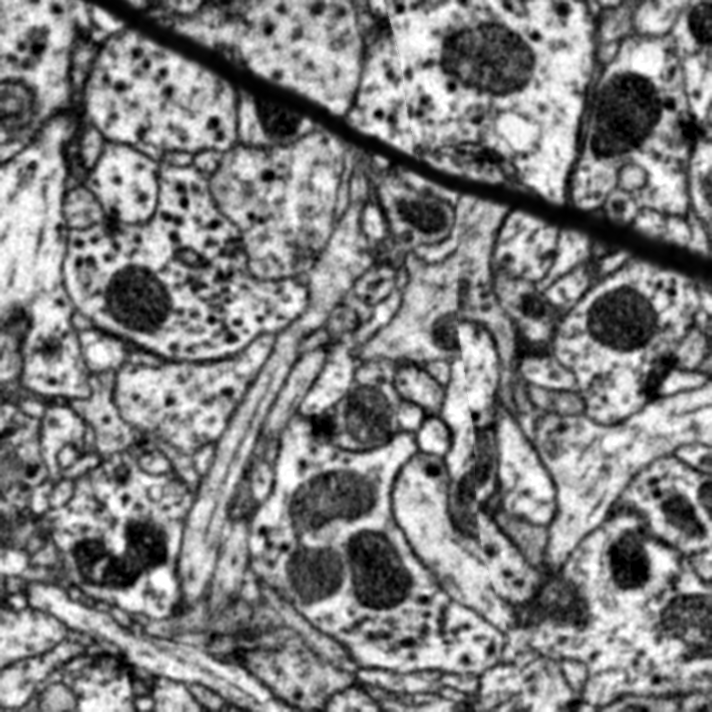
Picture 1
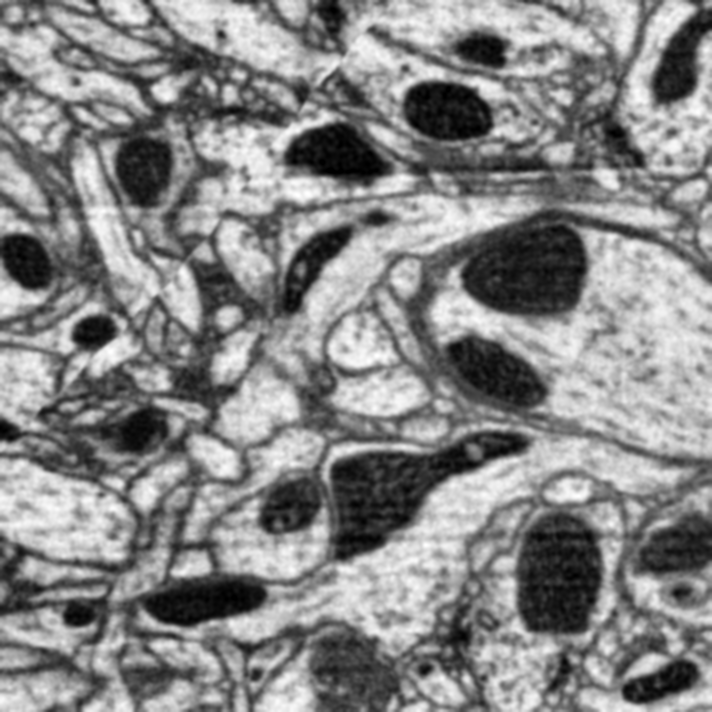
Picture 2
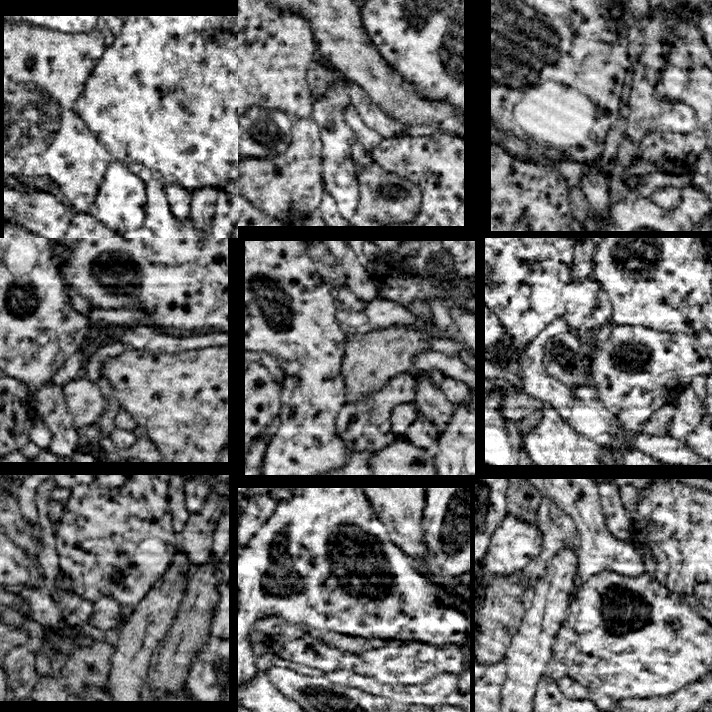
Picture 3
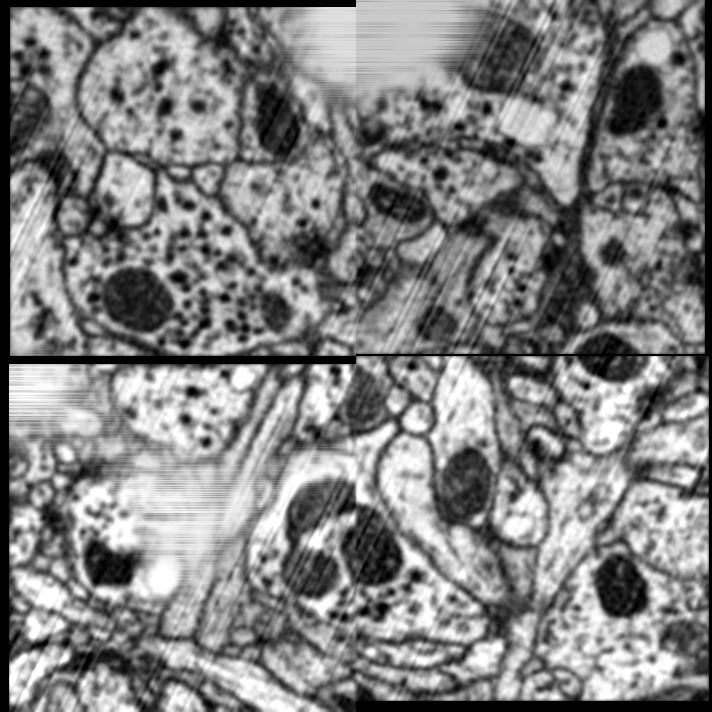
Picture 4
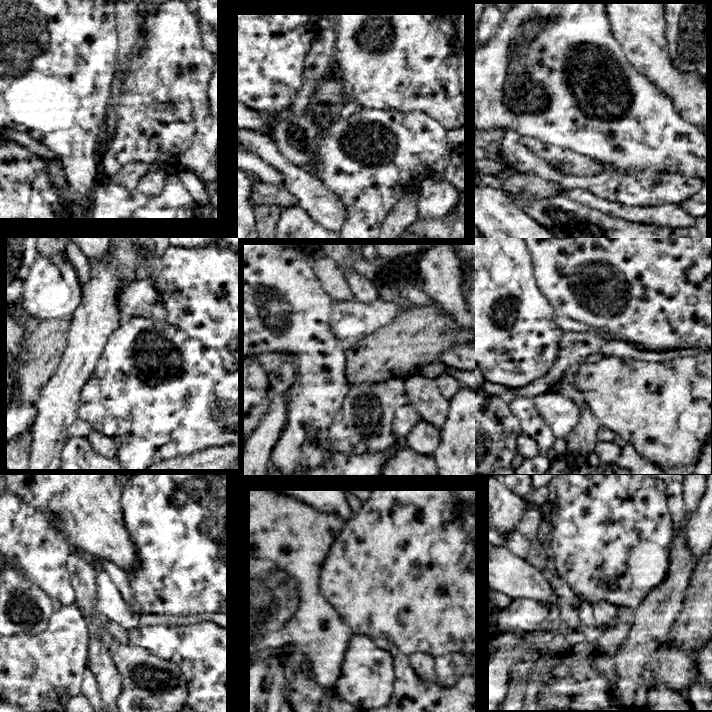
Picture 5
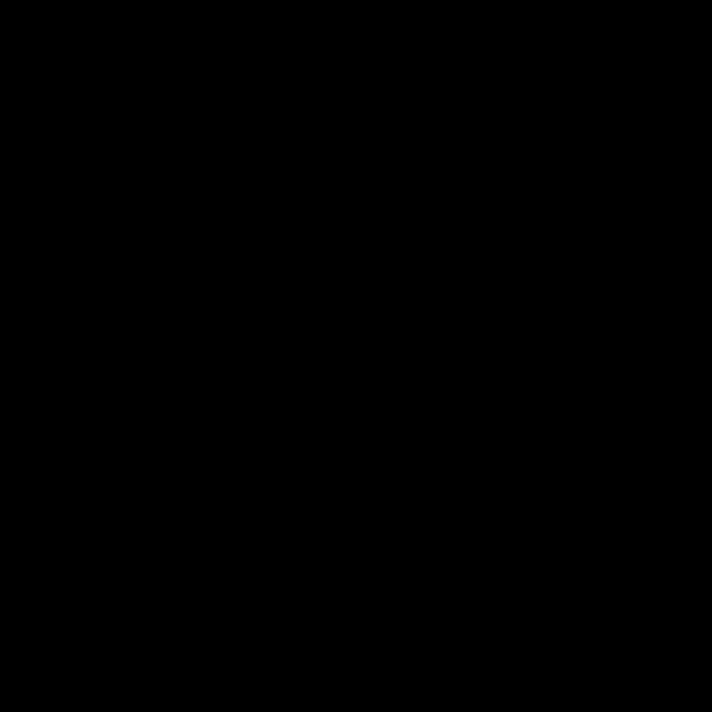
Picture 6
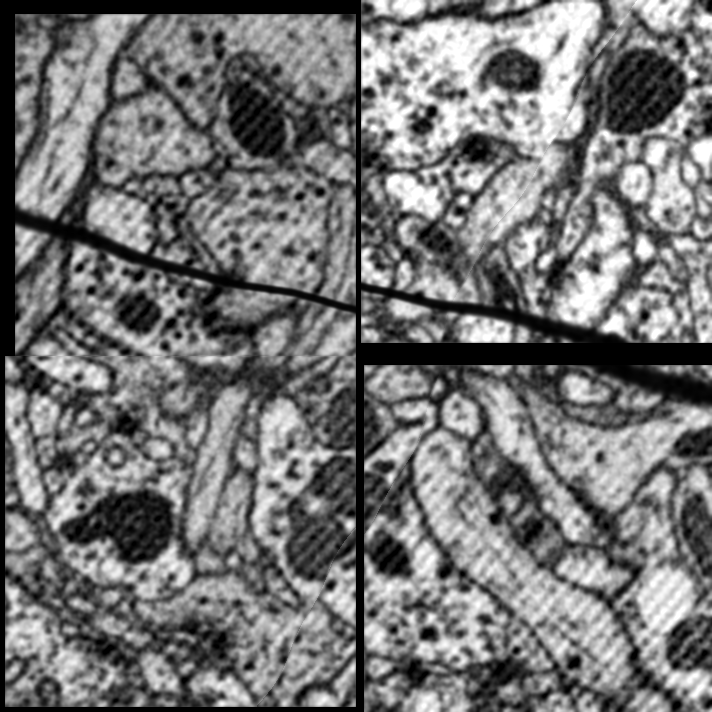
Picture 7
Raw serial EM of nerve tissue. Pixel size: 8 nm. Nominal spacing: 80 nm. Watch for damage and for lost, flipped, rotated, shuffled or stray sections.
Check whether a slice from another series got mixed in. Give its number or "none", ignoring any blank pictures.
2

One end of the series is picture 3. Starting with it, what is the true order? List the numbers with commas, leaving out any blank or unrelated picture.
3, 5, 4, 1, 7

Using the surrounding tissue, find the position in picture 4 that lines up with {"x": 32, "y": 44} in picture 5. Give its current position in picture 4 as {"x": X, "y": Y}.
{"x": 519, "y": 62}

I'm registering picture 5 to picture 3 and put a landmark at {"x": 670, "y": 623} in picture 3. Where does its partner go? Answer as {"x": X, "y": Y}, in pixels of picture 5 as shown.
{"x": 202, "y": 375}

